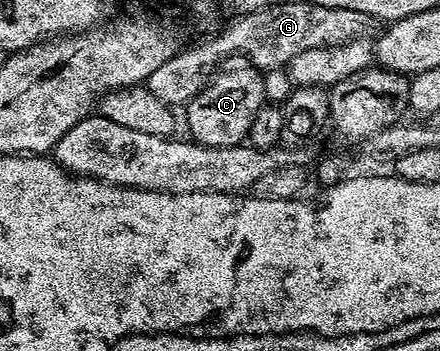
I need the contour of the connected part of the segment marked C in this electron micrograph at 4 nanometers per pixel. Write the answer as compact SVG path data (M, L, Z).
M241 55L222 60L219 72L206 80L205 86L186 104L187 131L202 147L237 147L248 138L253 119L265 106L264 72L257 70Z

